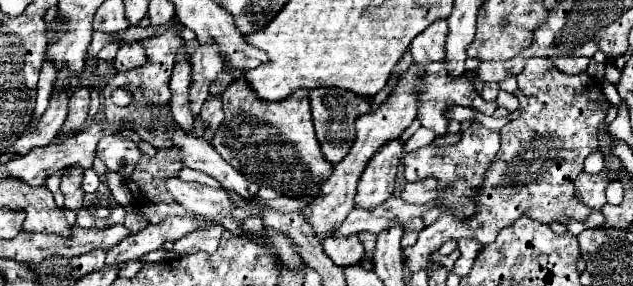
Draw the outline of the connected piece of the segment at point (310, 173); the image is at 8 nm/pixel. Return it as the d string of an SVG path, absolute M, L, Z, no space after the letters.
M237 77L223 91L223 113L225 119L213 137L213 147L219 151L219 155L227 163L231 163L239 173L243 173L249 181L261 187L273 187L275 191L291 197L305 197L307 205L311 205L325 179L333 173L333 165L327 163L321 155L321 147L315 137L309 111L309 89L297 89L283 101L261 101L257 93L249 89L249 83L243 77Z

